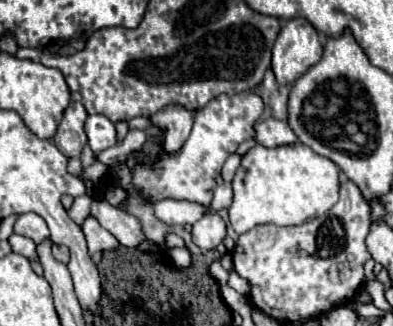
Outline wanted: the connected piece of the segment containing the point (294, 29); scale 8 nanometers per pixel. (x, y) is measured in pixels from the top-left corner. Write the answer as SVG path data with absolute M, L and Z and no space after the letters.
M289 19L273 45L271 69L279 85L295 83L311 65L319 61L323 47L315 27L307 19Z

